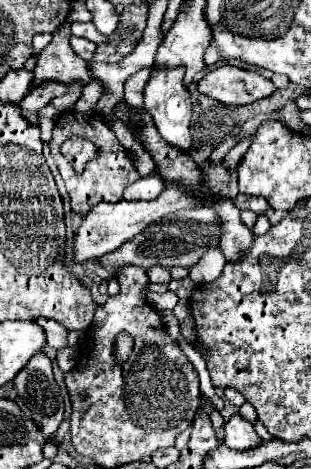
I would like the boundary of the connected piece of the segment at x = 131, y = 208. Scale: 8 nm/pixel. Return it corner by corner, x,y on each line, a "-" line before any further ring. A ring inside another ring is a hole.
169,183
161,191
161,195
153,201
117,201
117,203
97,203
81,221
79,229
75,231
75,263
85,263
89,259
99,259
105,253
115,251
121,247
127,239
133,239
139,231
147,229
151,223
159,221
163,215
175,213
179,209
199,209
205,207
205,199
193,197
185,191
181,191
177,185

